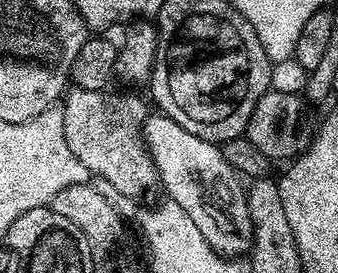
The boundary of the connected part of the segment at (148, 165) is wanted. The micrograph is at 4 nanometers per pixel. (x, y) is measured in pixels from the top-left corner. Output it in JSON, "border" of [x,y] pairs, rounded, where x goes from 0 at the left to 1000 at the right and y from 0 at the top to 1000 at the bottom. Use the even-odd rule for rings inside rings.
{"border":[[[219,319],[192,352],[195,392],[180,396],[195,513],[237,604],[257,612],[269,645],[296,641],[361,714],[432,714],[470,681],[467,623],[420,498],[420,458],[438,432],[435,366],[423,363],[346,348],[337,326],[251,333]]]}

